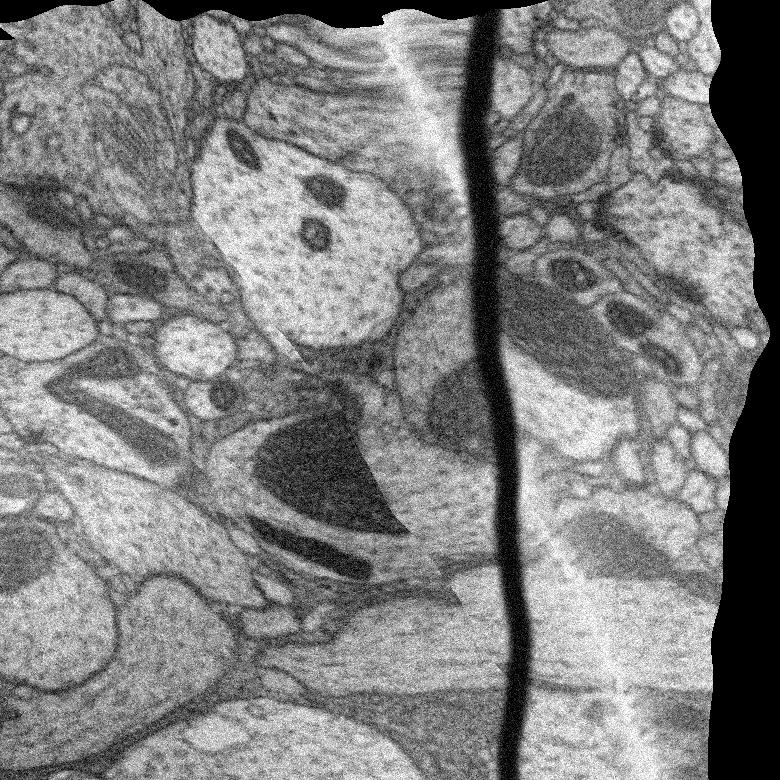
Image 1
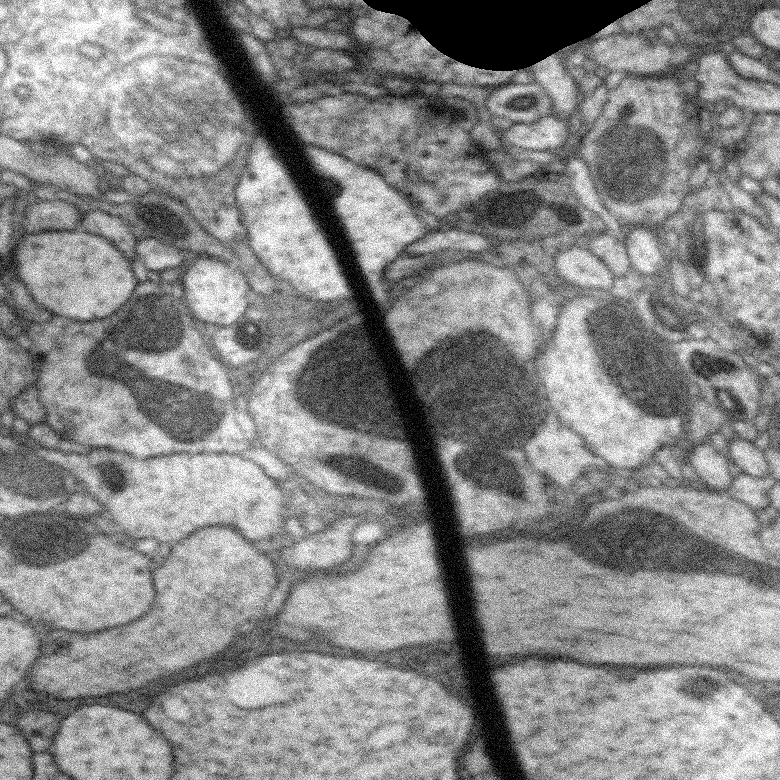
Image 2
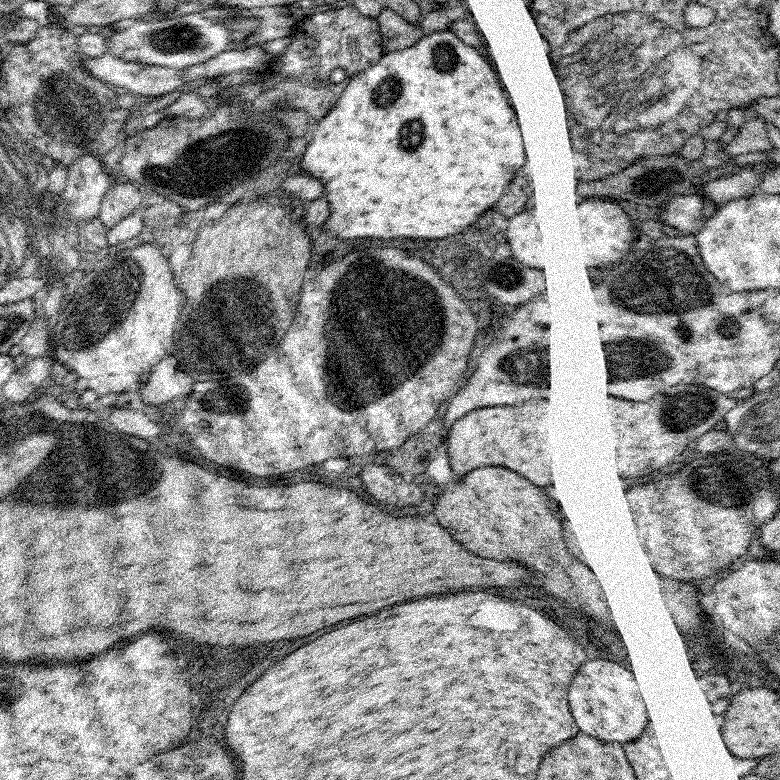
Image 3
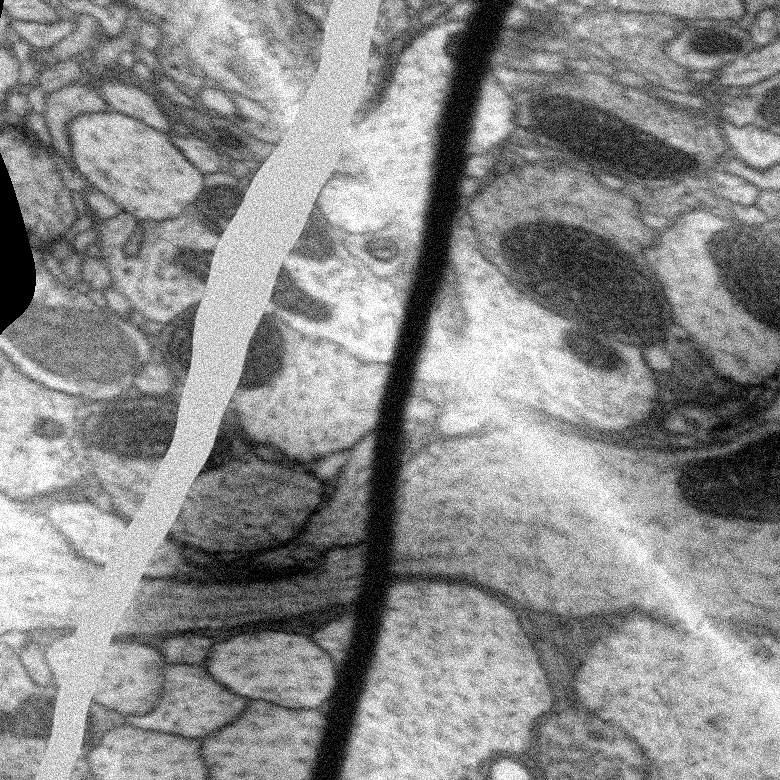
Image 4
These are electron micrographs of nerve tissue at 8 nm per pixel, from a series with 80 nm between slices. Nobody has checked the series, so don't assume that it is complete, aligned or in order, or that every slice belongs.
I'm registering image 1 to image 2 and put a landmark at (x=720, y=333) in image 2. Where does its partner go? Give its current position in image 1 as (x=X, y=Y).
(x=655, y=289)

